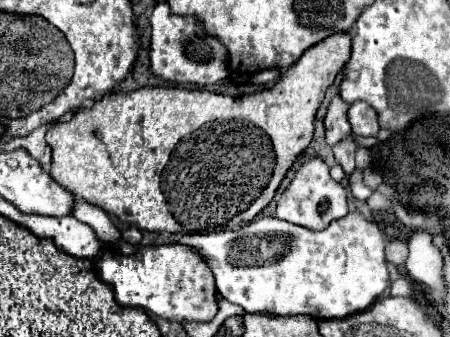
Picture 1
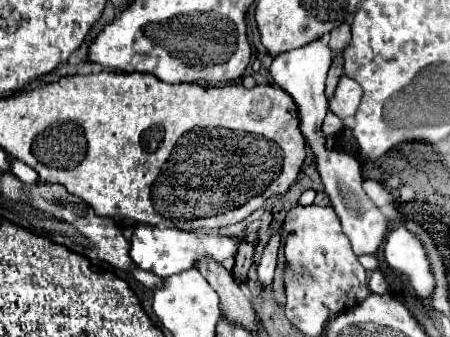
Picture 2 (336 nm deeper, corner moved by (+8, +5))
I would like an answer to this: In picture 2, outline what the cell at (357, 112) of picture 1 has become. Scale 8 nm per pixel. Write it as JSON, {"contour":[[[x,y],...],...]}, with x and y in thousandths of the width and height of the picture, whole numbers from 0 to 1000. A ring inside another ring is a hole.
{"contour":[[[756,228],[747,264],[742,264],[742,282],[733,288],[733,329],[742,341],[751,341],[756,353],[769,353],[769,347],[787,347],[791,323],[796,323],[796,306],[804,294],[804,258],[778,234],[778,228]]]}

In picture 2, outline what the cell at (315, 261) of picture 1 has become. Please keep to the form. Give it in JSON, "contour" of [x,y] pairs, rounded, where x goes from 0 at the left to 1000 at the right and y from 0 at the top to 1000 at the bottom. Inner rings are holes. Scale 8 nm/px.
{"contour":[[[302,668],[298,697],[289,709],[289,763],[311,798],[338,804],[356,822],[373,822],[373,816],[391,816],[400,804],[427,798],[436,769],[444,763],[471,763],[484,780],[507,786],[524,757],[524,733],[529,721],[516,703],[489,703],[480,691],[436,703],[431,691],[418,691],[418,685],[351,680],[342,668]]]}

